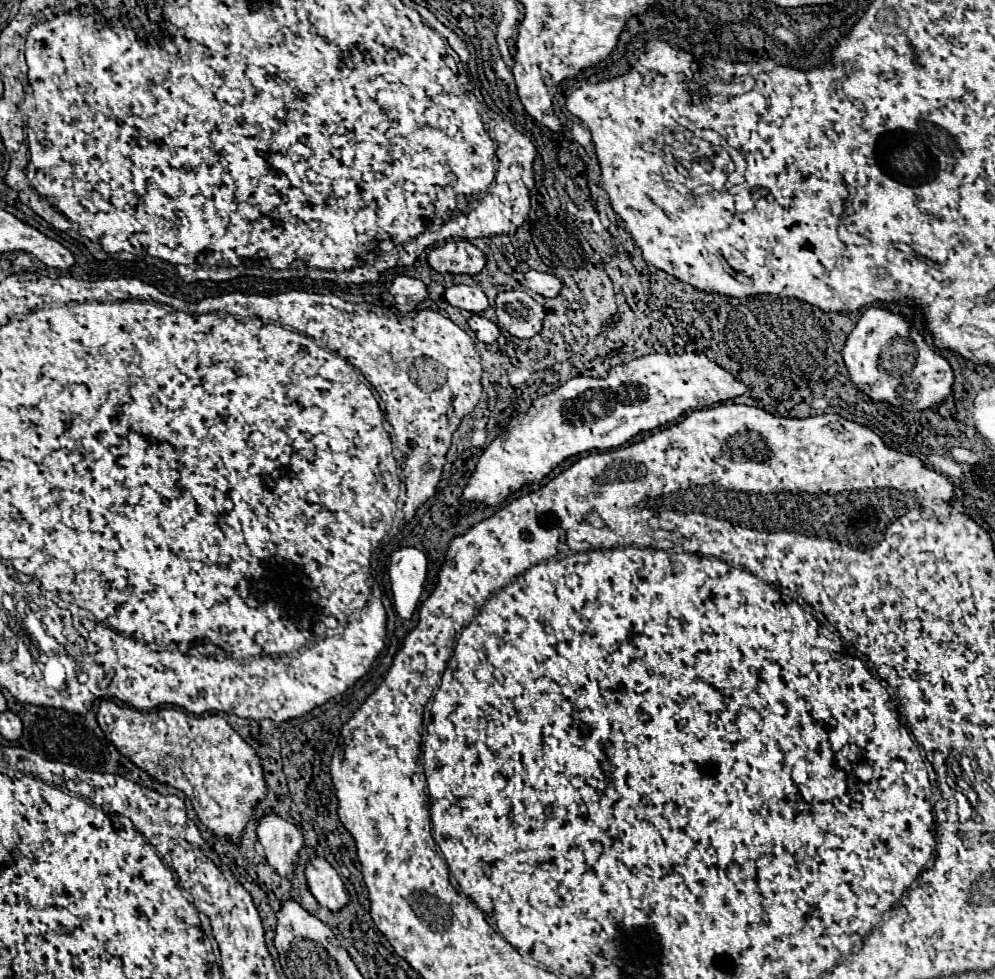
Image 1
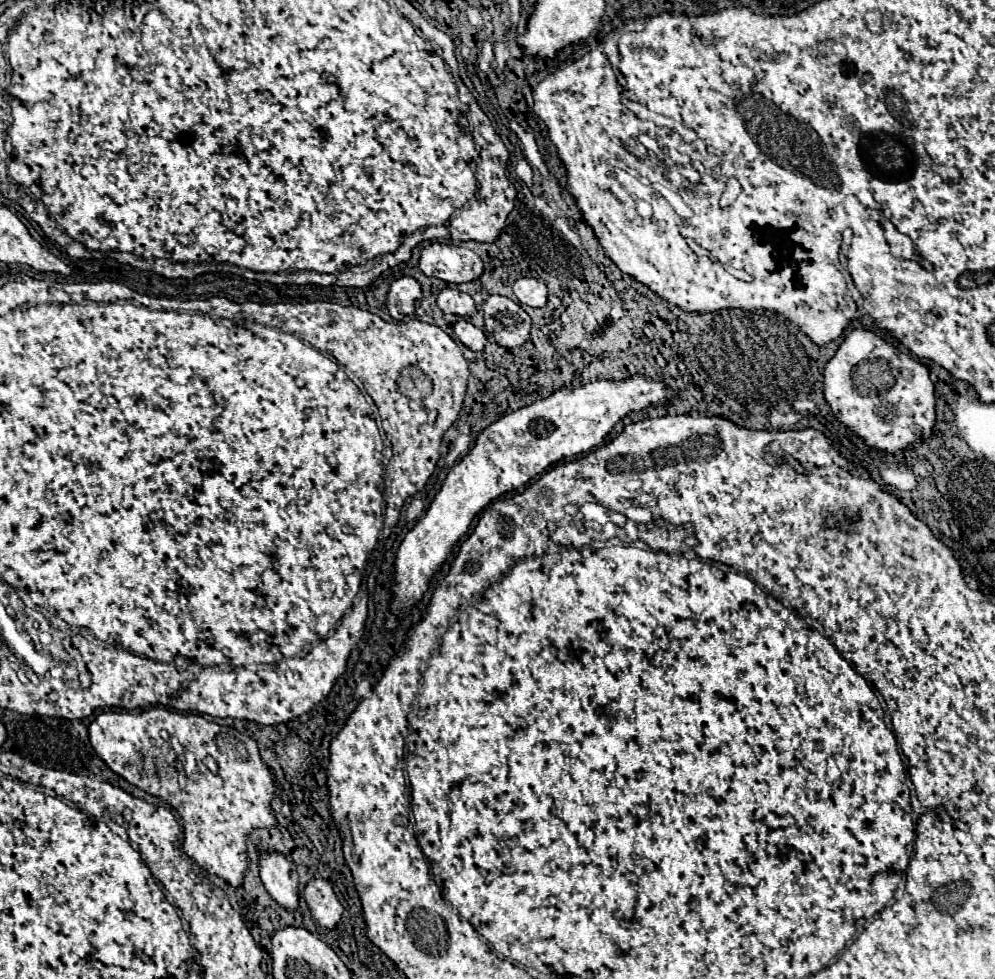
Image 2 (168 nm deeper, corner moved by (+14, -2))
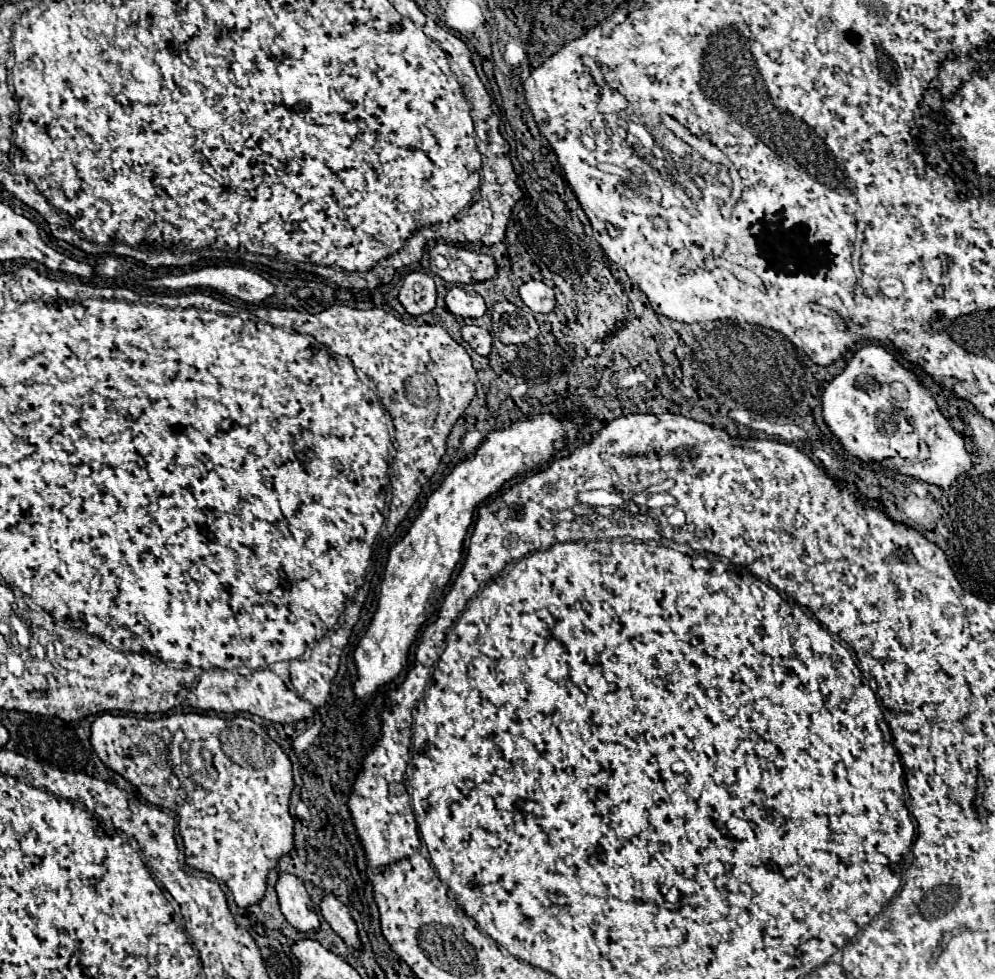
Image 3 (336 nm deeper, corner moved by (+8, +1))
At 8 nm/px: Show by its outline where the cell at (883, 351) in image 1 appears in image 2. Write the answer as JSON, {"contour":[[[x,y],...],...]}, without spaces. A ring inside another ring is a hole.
{"contour":[[[853,328],[835,356],[825,366],[825,400],[841,424],[859,434],[867,446],[897,452],[923,436],[929,436],[935,426],[935,390],[929,380],[929,370],[921,362],[913,364],[913,376],[905,378],[897,366],[897,348],[879,334]]]}

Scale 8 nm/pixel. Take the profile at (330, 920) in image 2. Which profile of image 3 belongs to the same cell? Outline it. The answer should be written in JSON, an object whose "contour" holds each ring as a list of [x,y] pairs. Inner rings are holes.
{"contour":[[[327,893],[321,901],[321,913],[325,921],[331,925],[331,929],[353,949],[361,949],[361,939],[357,933],[357,925],[349,913],[349,909],[337,901],[331,893]]]}

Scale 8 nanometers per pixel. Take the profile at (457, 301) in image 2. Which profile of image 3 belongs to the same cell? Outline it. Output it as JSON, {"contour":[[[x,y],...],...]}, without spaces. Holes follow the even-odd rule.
{"contour":[[[453,287],[447,293],[445,303],[449,311],[459,317],[483,317],[487,311],[483,297],[477,291],[465,291],[463,287]]]}

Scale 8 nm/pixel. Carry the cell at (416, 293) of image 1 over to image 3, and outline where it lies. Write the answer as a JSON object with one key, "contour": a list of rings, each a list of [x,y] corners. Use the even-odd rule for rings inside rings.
{"contour":[[[409,273],[403,279],[399,301],[409,315],[423,315],[435,309],[437,289],[427,273]]]}

